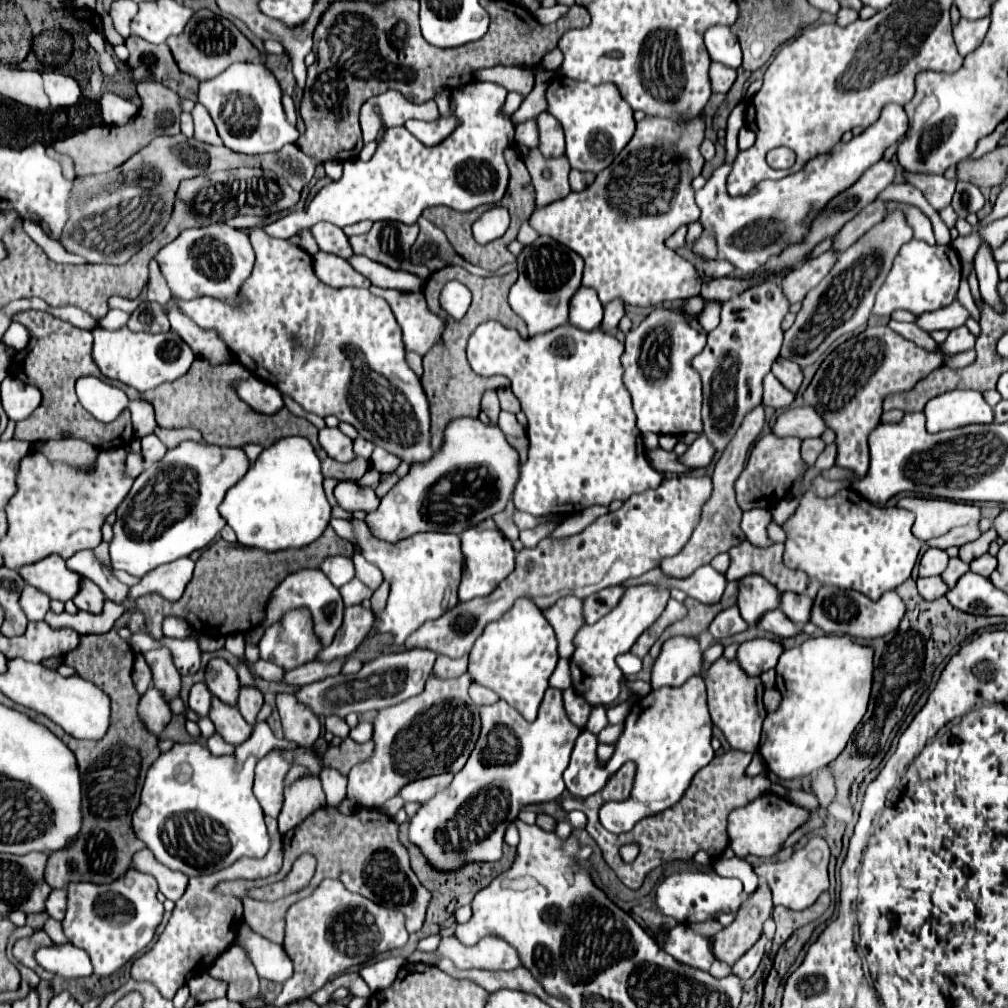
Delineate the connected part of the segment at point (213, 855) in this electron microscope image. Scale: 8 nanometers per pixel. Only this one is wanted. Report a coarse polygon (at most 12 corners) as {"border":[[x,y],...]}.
{"border":[[174,743],[136,837],[188,877],[264,857],[256,757]]}

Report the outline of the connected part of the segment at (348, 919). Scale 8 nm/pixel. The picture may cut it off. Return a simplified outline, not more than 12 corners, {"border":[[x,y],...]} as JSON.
{"border":[[324,879],[286,911],[274,1001],[404,947],[402,911]]}

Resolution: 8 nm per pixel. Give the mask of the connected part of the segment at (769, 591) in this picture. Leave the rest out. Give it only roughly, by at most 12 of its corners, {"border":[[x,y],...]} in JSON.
{"border":[[762,575],[738,581],[738,609],[756,625],[780,591]]}

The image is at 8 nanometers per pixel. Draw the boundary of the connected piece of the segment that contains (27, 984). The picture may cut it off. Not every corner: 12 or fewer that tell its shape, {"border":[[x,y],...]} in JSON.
{"border":[[16,965],[22,973],[22,983],[16,991],[18,999],[24,997],[38,979],[24,965]]}

